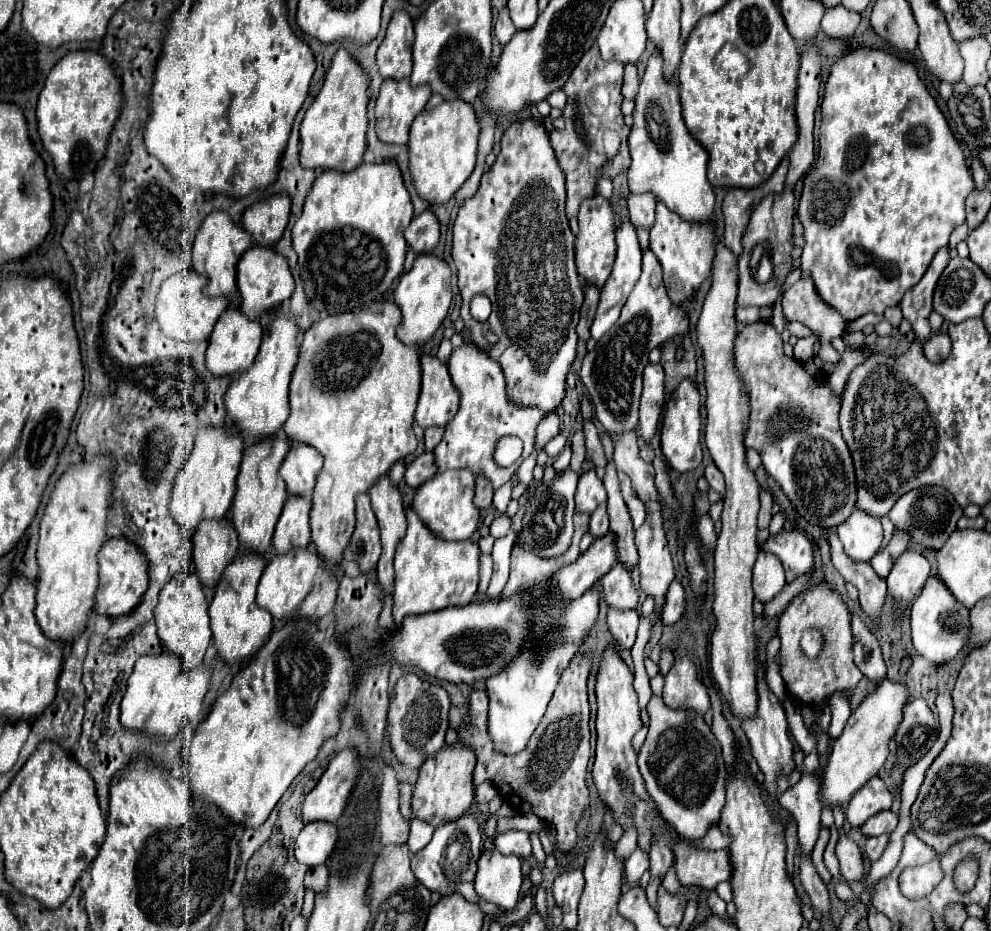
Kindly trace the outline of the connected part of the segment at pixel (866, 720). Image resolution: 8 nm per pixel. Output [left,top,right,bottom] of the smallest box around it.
[821,679,909,807]

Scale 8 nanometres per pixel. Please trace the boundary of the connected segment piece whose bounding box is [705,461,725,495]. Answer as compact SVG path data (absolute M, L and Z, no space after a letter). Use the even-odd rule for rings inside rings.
M711 461L707 467L705 467L705 477L711 485L711 489L717 489L721 495L725 493L725 483L723 483L723 473L717 469L717 465Z

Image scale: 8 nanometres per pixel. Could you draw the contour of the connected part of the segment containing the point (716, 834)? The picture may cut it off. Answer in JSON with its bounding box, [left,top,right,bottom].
[699,827,729,849]

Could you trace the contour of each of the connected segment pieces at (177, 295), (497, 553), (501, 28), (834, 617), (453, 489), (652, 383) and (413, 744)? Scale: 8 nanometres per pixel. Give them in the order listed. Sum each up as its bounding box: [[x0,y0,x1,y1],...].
[[155,271,229,341],[487,531,515,597],[495,5,517,45],[777,583,863,707],[411,469,479,541],[639,363,665,441],[387,673,449,769]]

